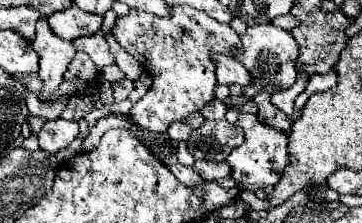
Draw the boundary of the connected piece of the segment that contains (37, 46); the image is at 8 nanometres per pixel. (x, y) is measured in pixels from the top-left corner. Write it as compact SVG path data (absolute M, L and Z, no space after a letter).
M40 18L36 24L36 38L32 42L32 50L40 56L40 78L44 80L44 98L50 96L62 82L62 74L66 72L70 60L76 54L74 44L62 40L50 32L46 18Z

